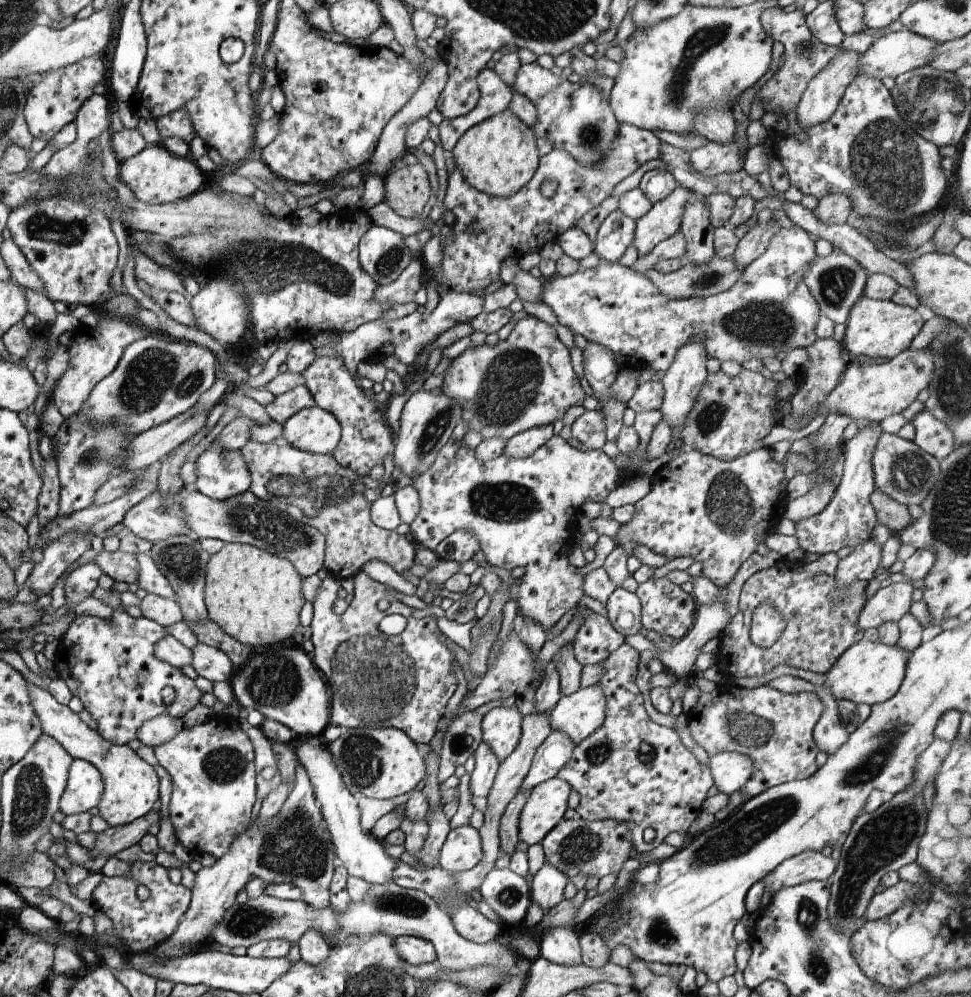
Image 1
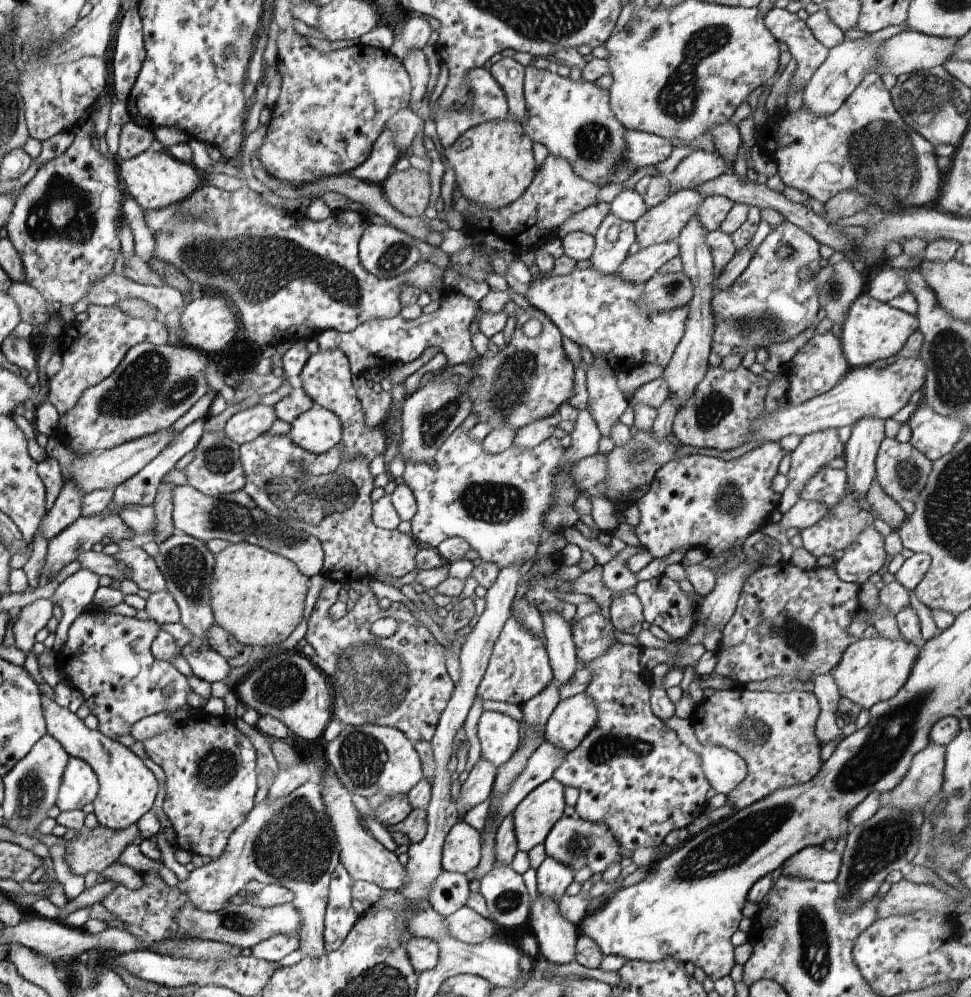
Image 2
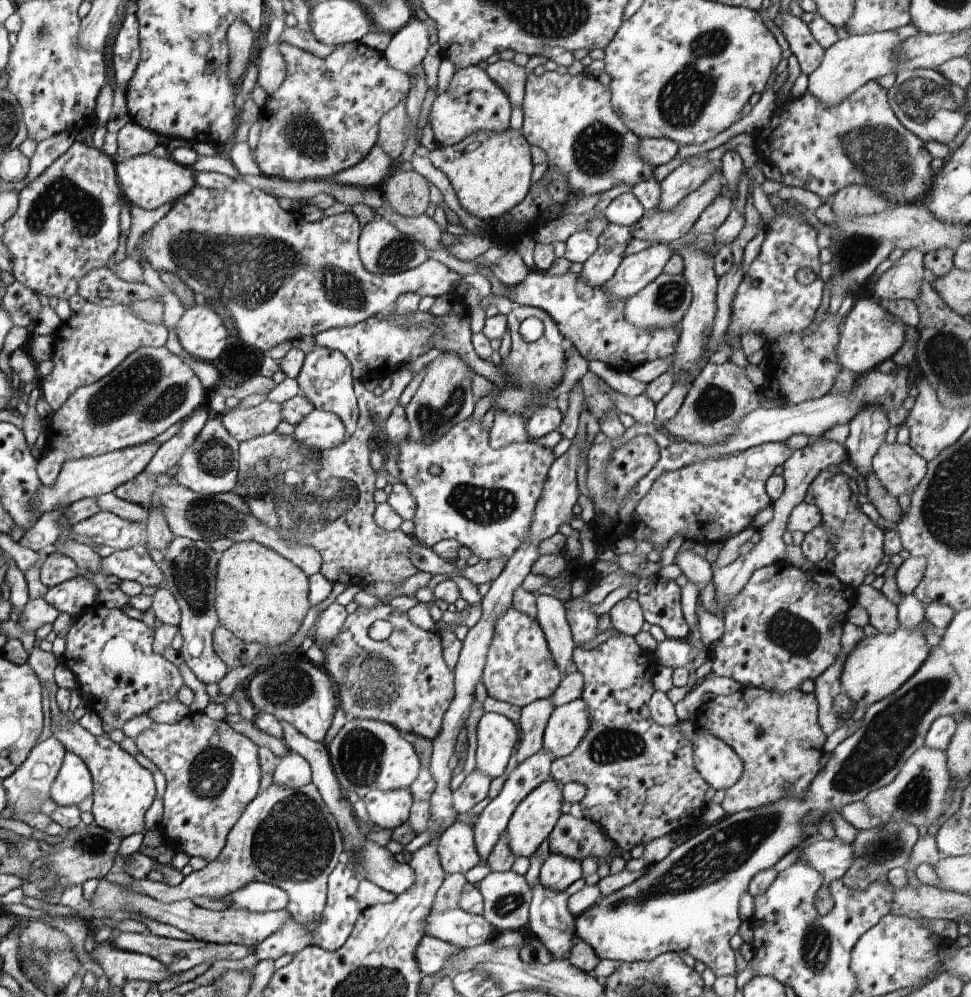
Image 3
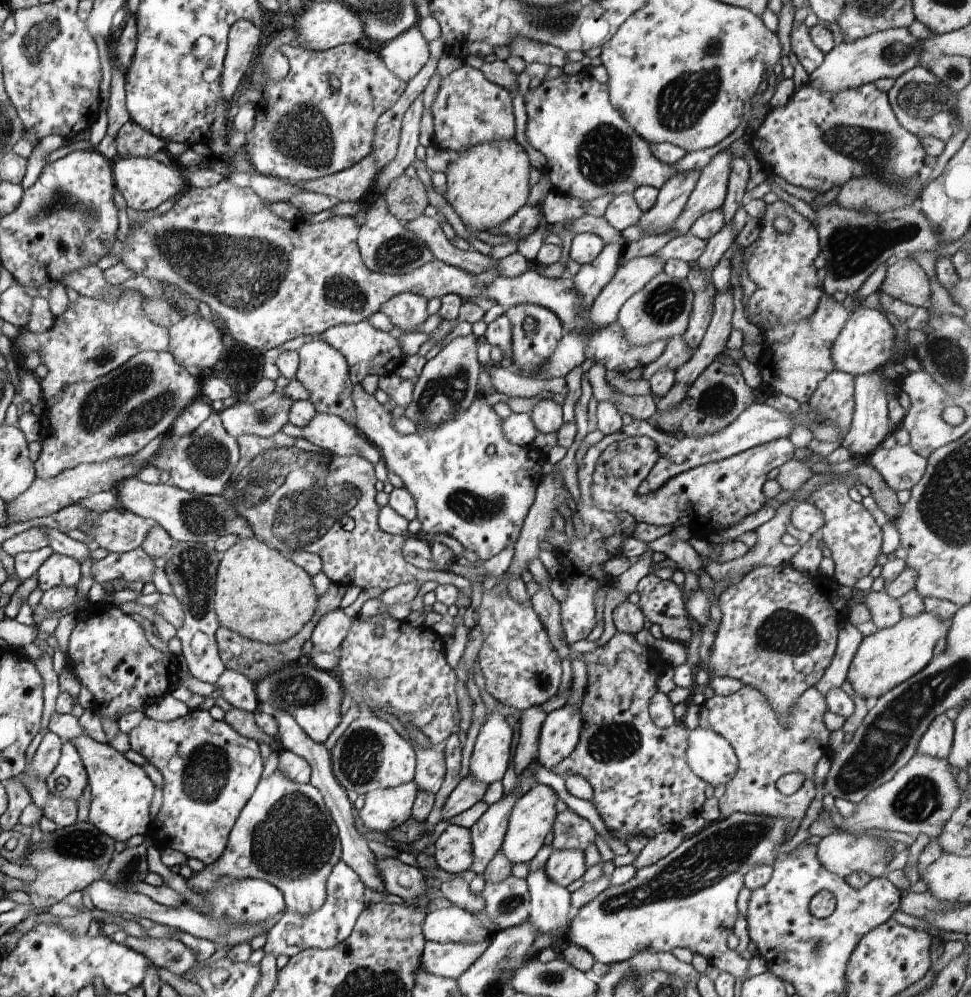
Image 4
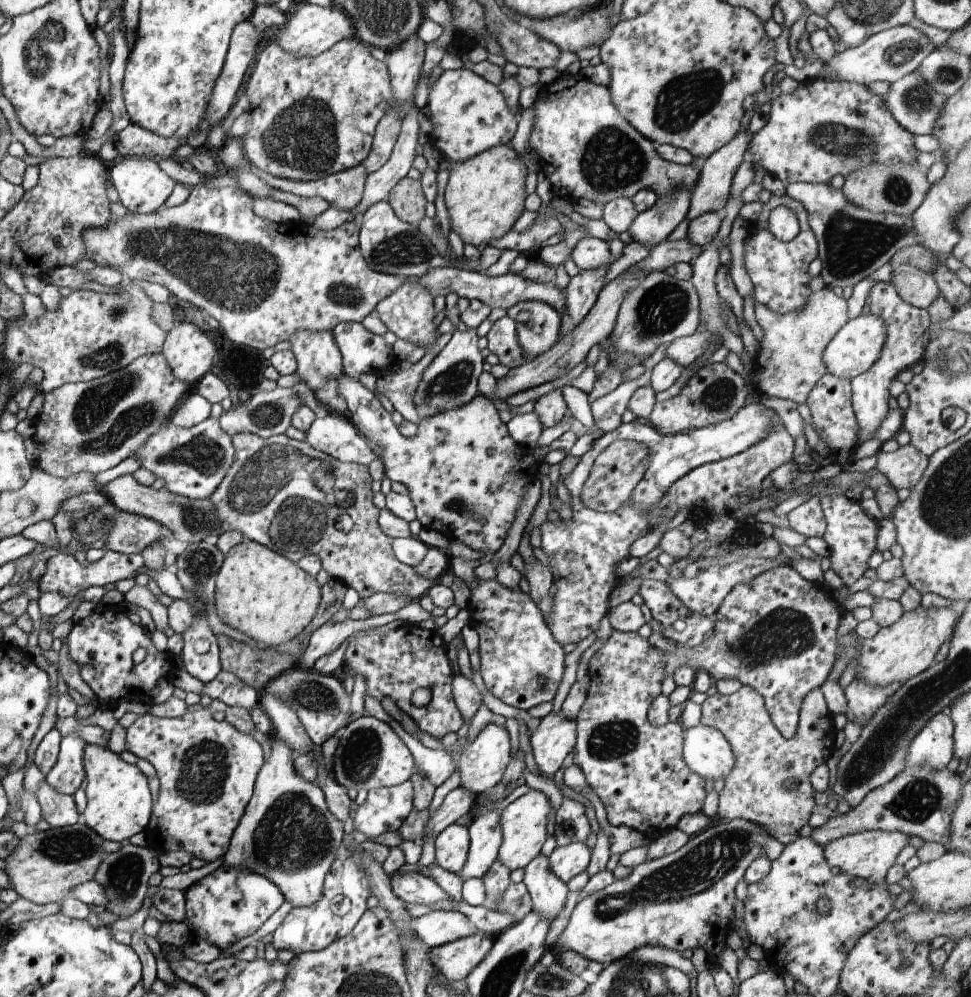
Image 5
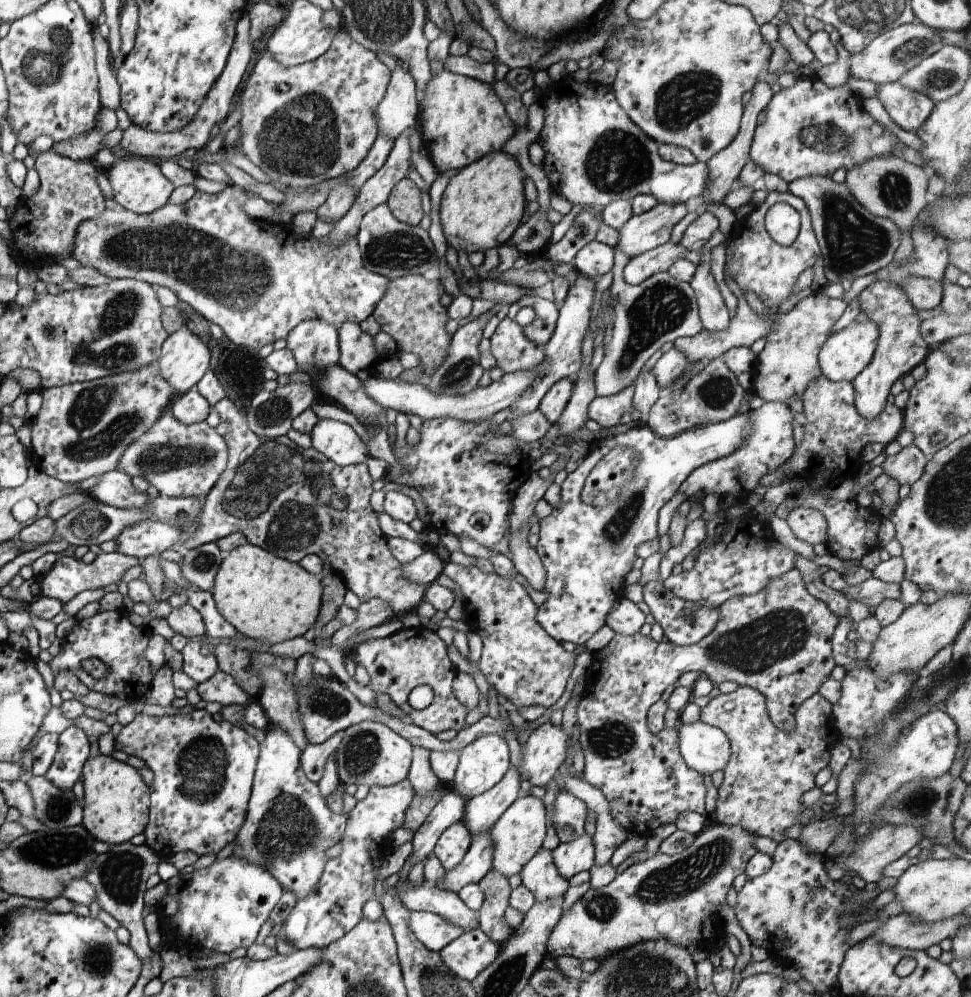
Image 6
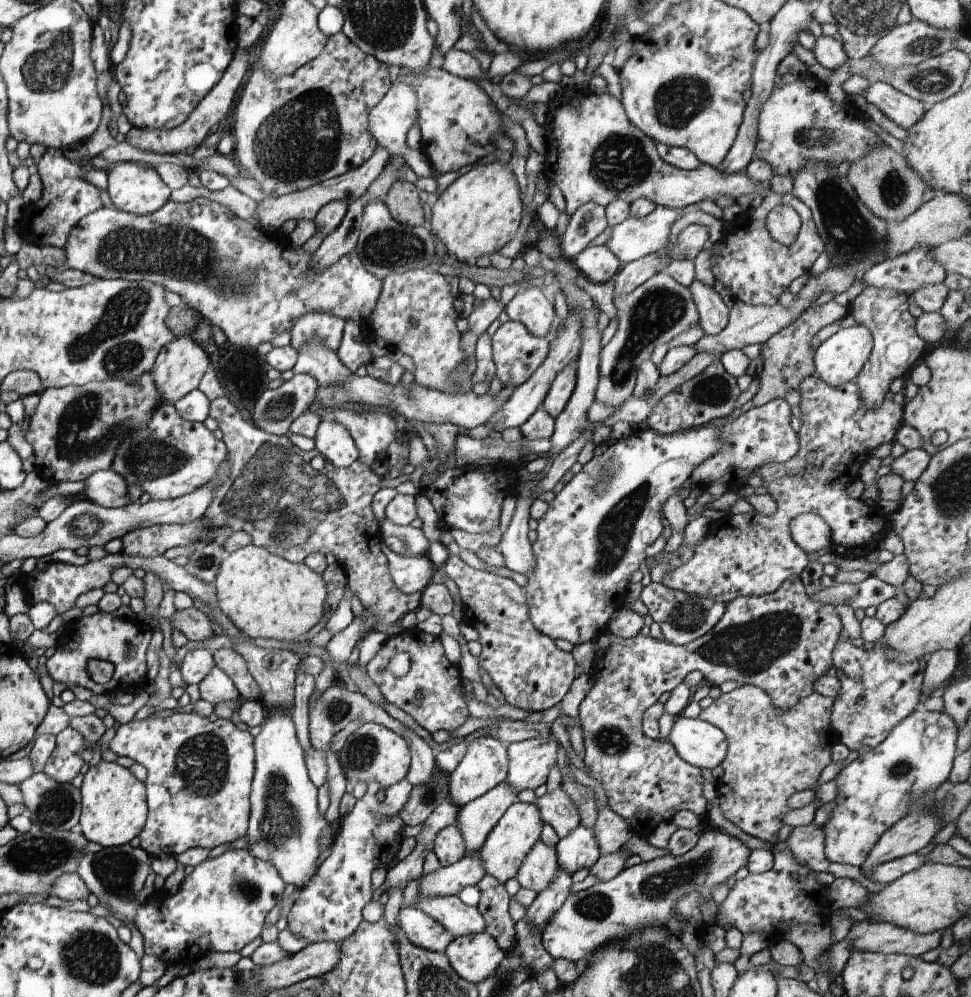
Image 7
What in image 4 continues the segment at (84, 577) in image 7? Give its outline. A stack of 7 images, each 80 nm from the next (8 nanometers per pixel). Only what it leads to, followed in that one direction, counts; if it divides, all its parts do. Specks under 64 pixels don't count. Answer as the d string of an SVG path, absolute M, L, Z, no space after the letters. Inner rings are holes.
M142 547L127 553L108 553L103 559L93 563L93 580L97 583L110 582L122 578L128 582L154 582L153 576L158 568L153 558ZM54 552L42 563L36 573L37 587L42 592L57 586L76 587L81 577L80 563L77 559Z

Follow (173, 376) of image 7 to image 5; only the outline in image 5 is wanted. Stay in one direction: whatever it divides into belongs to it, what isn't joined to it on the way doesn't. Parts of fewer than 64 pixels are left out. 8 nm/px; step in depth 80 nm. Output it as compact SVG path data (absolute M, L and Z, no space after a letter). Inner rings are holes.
M175 322L162 354L179 379L193 387L213 368L219 352L218 342L194 323Z

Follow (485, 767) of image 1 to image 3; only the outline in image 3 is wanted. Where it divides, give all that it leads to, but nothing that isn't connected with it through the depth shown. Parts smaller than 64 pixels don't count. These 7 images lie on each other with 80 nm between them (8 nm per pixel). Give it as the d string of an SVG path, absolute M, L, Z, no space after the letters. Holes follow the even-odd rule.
M478 767L465 776L460 787L453 792L454 808L462 814L472 810L478 802L488 798L488 790L493 778Z

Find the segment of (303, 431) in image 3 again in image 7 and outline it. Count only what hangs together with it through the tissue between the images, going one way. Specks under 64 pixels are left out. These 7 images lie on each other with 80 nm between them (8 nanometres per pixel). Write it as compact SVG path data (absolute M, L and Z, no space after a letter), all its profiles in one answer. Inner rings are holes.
M332 418L322 419L313 439L319 454L335 467L349 467L359 458L358 447L348 429Z

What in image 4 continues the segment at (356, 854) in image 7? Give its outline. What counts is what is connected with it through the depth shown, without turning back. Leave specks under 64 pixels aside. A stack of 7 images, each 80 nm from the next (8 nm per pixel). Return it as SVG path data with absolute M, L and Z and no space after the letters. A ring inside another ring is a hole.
M412 782L397 787L374 789L367 792L365 803L359 812L363 830L375 830L386 834L411 818L411 810L417 795ZM340 859L336 866L332 869L332 872L327 878L327 895L325 904L322 905L319 911L313 912L309 915L299 915L292 913L284 913L282 918L267 932L265 944L262 946L265 954L274 954L274 956L286 956L293 957L295 954L302 952L309 948L317 949L331 949L339 944L342 944L352 934L354 925L358 920L362 911L366 908L366 904L363 901L365 884L361 881L361 878L348 866L342 859Z

